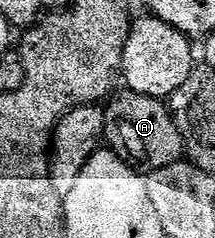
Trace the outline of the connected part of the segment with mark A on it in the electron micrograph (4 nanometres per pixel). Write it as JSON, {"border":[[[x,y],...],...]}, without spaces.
{"border":[[[123,89],[105,103],[104,113],[106,119],[102,133],[105,145],[111,151],[121,151],[120,148],[123,146],[131,154],[129,157],[139,167],[146,166],[147,171],[168,168],[172,164],[183,161],[184,139],[178,131],[178,125],[174,122],[169,105],[163,99]]]}

